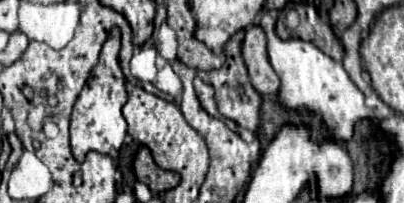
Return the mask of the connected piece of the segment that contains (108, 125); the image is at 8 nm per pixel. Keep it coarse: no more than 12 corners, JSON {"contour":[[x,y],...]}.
{"contour":[[119,31],[105,41],[71,113],[77,163],[121,149],[127,101]]}

